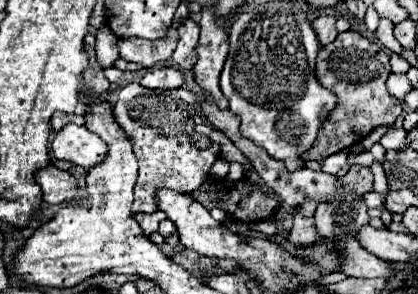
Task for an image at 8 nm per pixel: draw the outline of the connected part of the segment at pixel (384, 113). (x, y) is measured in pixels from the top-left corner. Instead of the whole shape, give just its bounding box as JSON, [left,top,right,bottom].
[302,32,402,162]

